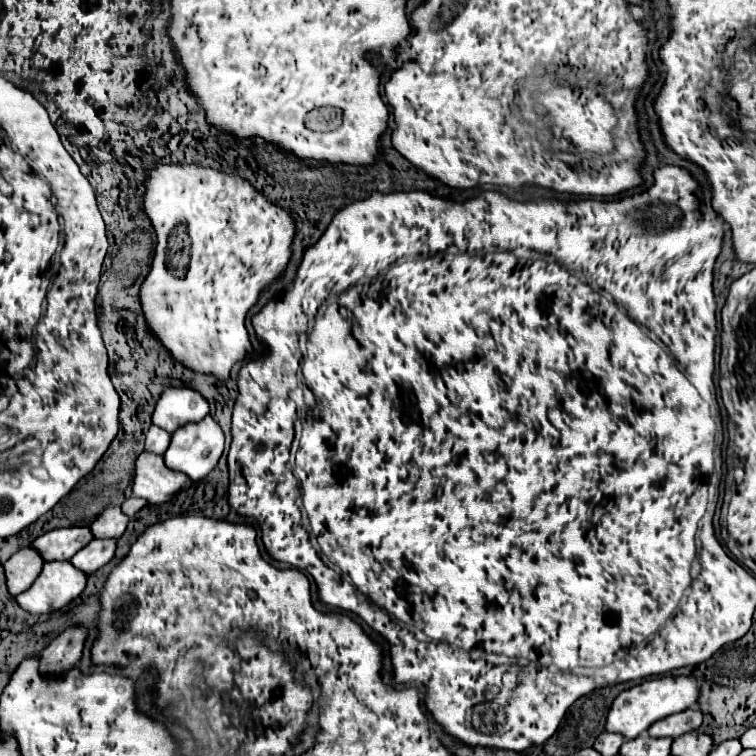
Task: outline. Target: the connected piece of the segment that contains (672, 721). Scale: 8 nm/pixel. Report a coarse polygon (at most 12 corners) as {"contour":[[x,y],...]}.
{"contour":[[690,708],[654,722],[652,738],[678,738],[700,728],[702,712]]}

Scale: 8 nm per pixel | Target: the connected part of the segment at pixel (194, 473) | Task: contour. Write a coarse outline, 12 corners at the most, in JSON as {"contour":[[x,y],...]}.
{"contour":[[210,416],[184,424],[164,452],[192,482],[216,468],[222,428]]}

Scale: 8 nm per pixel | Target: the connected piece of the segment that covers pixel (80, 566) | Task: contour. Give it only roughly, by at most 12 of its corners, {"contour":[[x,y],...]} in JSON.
{"contour":[[92,540],[70,564],[92,574],[112,560],[116,540]]}

